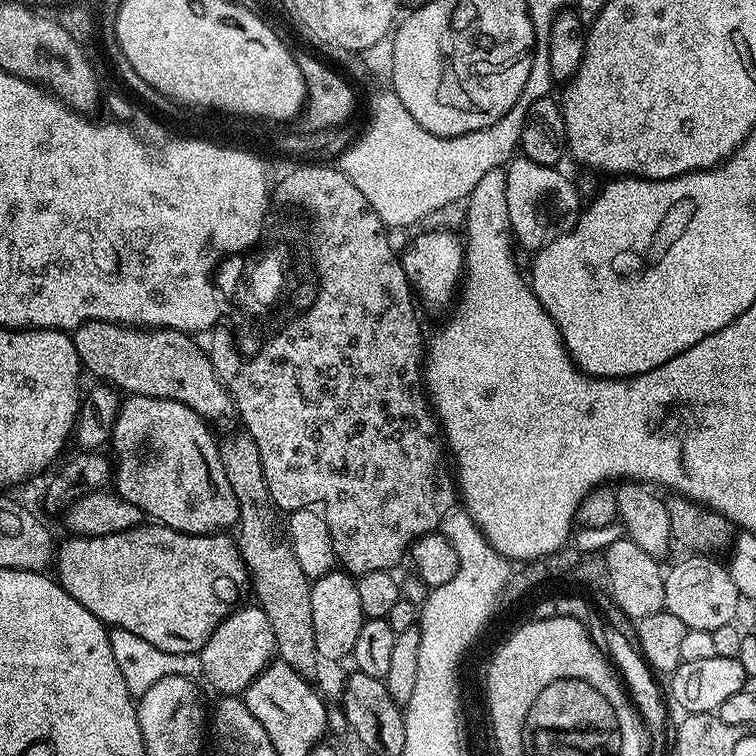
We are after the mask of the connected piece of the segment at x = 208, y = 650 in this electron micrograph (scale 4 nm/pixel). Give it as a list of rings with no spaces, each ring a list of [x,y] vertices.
[[[240,606],[233,610],[216,627],[214,634],[210,634],[210,638],[204,643],[203,648],[198,653],[203,679],[208,679],[217,688],[217,693],[225,696],[240,696],[244,693],[250,686],[250,682],[254,682],[254,678],[258,678],[258,674],[264,671],[269,664],[273,663],[276,656],[276,639],[274,638],[274,630],[270,626],[270,618],[266,618],[266,614],[259,606],[251,607],[243,608],[243,606]]]

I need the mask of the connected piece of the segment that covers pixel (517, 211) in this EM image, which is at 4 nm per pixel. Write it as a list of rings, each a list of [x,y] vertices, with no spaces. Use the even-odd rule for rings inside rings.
[[[523,154],[517,155],[506,171],[506,210],[510,210],[512,235],[519,245],[539,250],[544,247],[546,238],[559,233],[581,211],[582,197],[575,183],[568,181],[559,167],[530,162]]]

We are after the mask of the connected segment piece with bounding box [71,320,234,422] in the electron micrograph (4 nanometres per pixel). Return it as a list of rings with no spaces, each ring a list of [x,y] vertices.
[[[91,320],[75,328],[71,337],[83,371],[93,372],[97,381],[107,382],[121,393],[182,402],[208,422],[224,420],[228,415],[230,417],[233,415],[232,395],[224,389],[224,385],[216,377],[216,371],[208,360],[207,351],[201,345],[199,348],[192,341],[195,339],[187,332],[179,332],[173,328],[143,328],[126,324],[111,324],[109,320]]]

